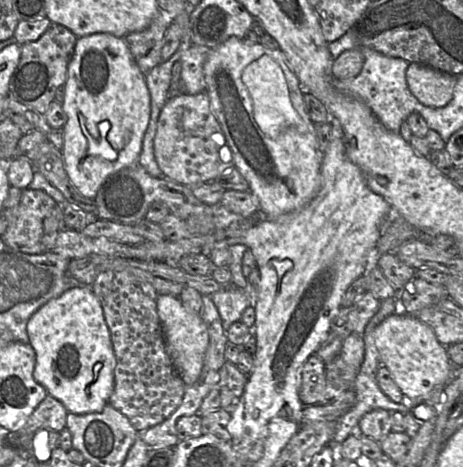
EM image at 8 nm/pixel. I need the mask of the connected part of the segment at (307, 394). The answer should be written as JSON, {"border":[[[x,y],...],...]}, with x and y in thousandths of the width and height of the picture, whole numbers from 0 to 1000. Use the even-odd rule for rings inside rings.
{"border":[[[680,758],[659,775],[650,797],[646,852],[657,869],[687,865],[704,827],[704,779]]]}

